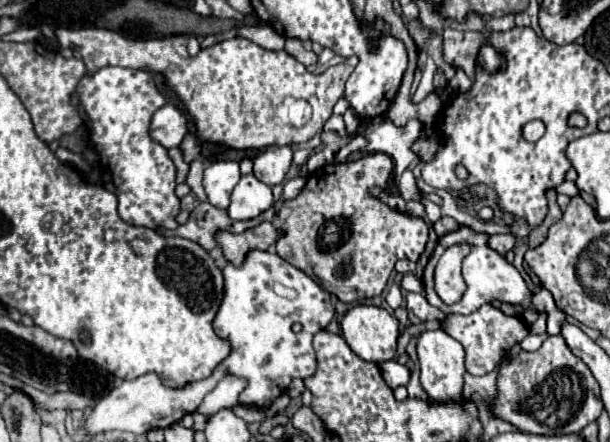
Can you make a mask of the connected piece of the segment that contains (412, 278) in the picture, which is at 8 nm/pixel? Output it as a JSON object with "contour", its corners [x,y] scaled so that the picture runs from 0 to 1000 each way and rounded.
{"contour":[[[662,618],[656,649],[659,649],[662,658],[679,658],[679,663],[692,663],[692,658],[695,658],[692,636],[689,636],[679,618]]]}

